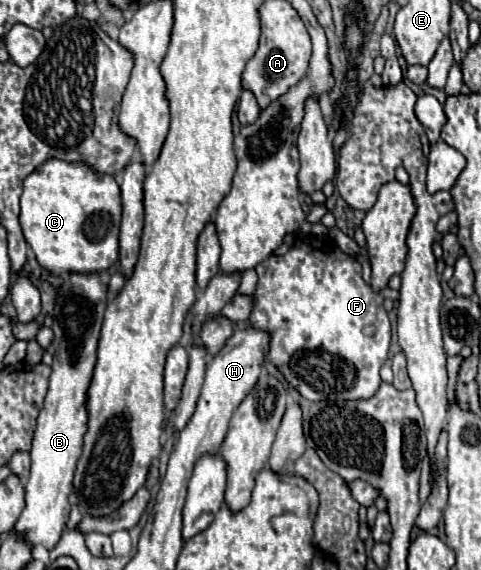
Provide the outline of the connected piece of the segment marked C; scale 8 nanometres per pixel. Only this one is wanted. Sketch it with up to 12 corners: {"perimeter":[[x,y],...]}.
{"perimeter":[[49,159],[19,221],[53,277],[119,259],[119,185]]}

